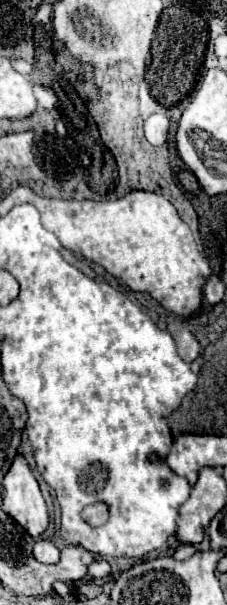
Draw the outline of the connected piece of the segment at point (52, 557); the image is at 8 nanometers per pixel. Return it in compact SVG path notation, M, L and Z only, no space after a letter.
M36 540L34 558L44 564L56 564L60 560L60 550L50 540Z

